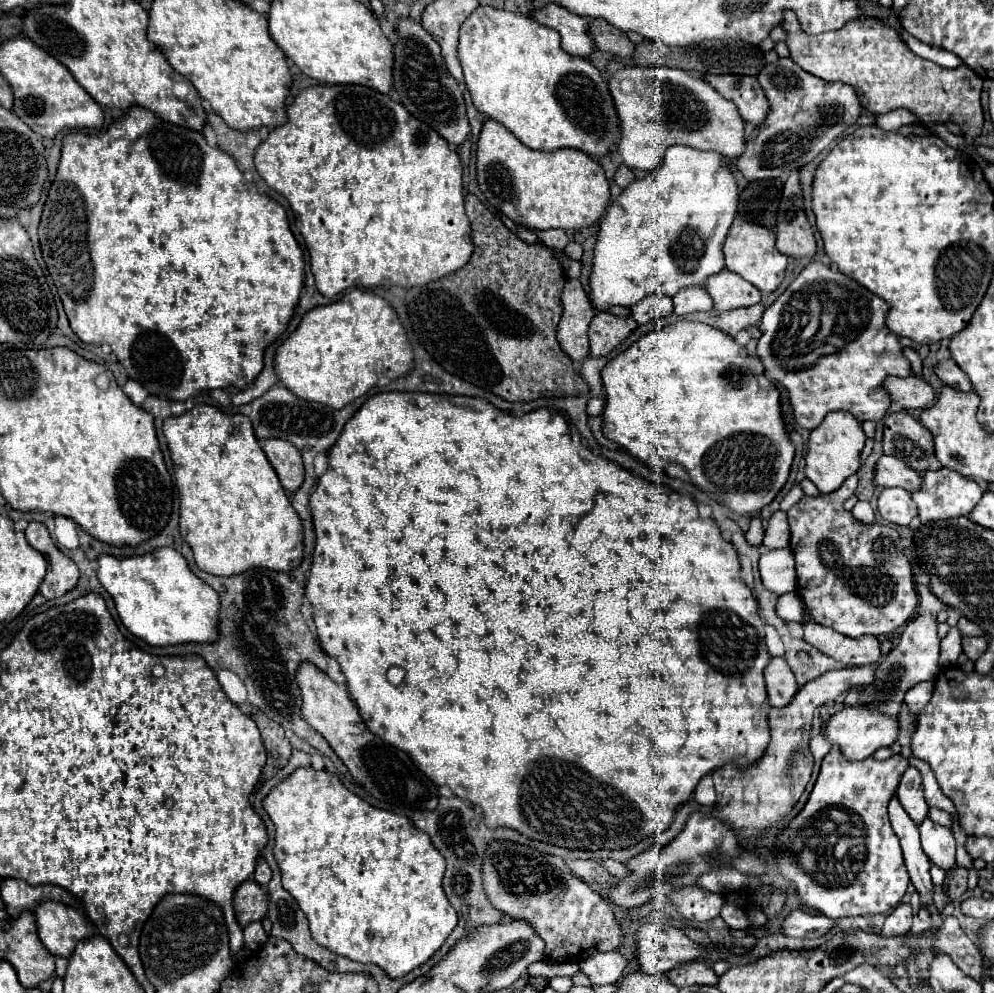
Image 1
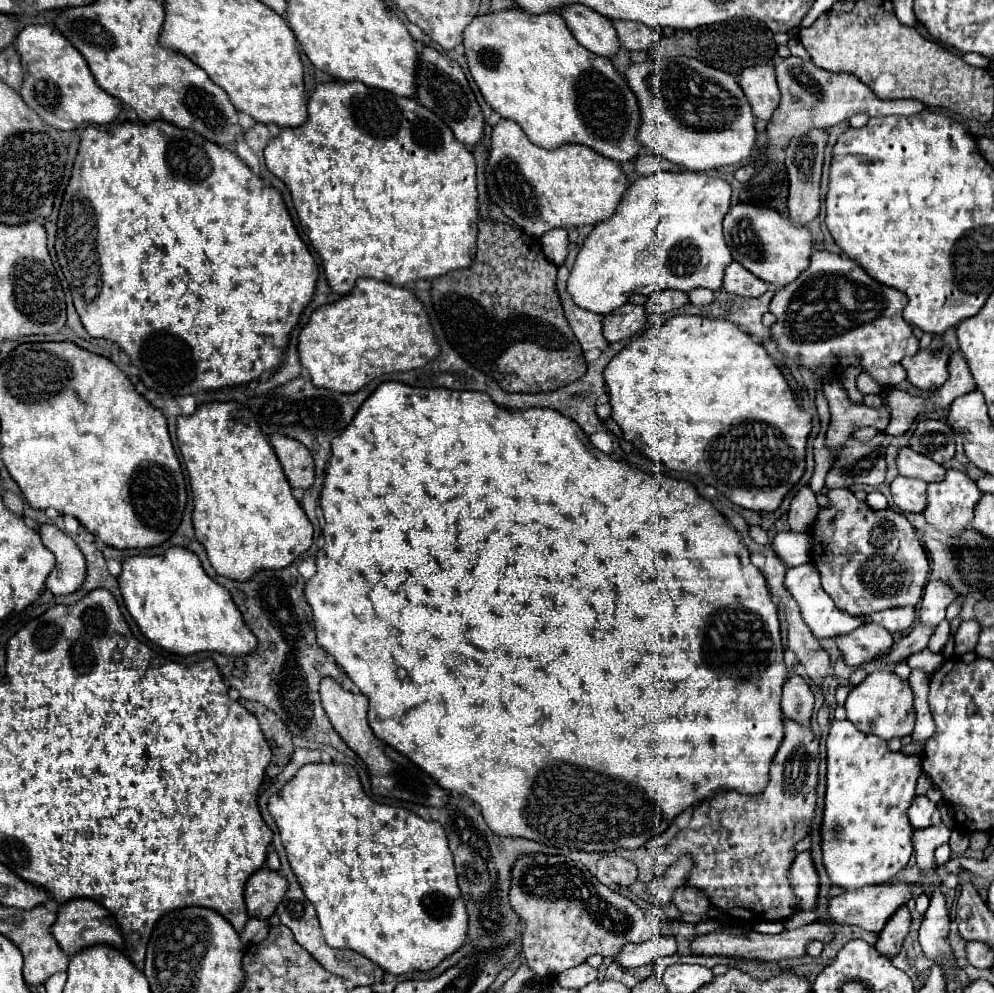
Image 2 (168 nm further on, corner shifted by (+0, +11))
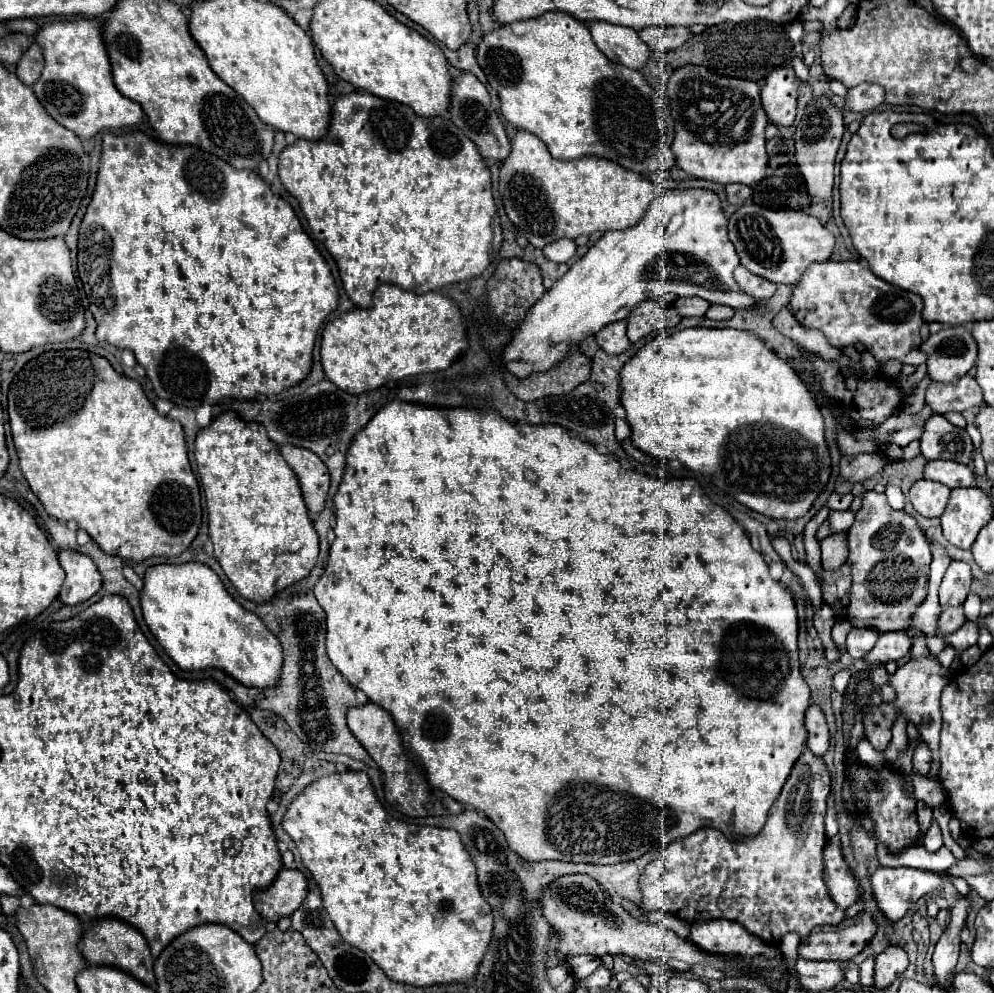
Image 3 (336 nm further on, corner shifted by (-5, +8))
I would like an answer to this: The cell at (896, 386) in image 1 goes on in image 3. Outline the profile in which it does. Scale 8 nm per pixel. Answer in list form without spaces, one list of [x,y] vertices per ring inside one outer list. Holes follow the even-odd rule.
[[[944,327],[936,335],[930,335],[922,343],[920,351],[926,353],[926,357],[928,357],[926,367],[928,367],[930,381],[934,381],[934,383],[954,383],[962,375],[966,375],[972,369],[972,365],[976,363],[976,343],[974,343],[968,327]]]

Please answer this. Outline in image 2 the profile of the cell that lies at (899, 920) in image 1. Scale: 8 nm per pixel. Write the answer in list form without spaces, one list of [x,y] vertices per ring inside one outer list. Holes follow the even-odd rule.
[[[901,906],[901,908],[889,918],[889,922],[887,922],[885,928],[883,928],[883,932],[879,934],[879,940],[875,942],[877,950],[881,950],[881,954],[885,954],[887,958],[897,956],[899,950],[901,950],[903,938],[905,938],[907,932],[909,932],[909,926],[911,926],[909,910],[907,910],[907,906]]]

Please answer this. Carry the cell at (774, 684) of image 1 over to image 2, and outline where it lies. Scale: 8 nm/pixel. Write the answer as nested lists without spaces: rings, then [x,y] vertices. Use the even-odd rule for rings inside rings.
[[[791,676],[789,682],[783,686],[783,716],[801,722],[801,726],[811,726],[813,704],[815,698],[809,684],[801,676]]]

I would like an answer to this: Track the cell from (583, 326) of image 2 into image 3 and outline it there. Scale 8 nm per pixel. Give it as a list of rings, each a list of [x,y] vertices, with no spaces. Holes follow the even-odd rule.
[[[618,321],[602,327],[594,335],[594,339],[596,339],[596,345],[608,355],[620,355],[630,347],[630,341],[626,339],[626,321]]]

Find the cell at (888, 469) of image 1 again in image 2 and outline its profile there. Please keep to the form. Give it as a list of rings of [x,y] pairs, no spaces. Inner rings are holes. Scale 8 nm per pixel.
[[[903,448],[897,456],[897,470],[901,476],[921,478],[925,482],[941,482],[945,478],[945,468],[931,458],[917,454],[911,448]]]

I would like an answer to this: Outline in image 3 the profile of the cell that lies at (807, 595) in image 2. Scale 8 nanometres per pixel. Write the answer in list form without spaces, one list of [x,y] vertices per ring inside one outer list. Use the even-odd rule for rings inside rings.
[[[866,627],[852,629],[846,639],[846,649],[854,659],[860,659],[866,651],[870,651],[870,647],[874,647],[876,639],[878,639],[878,631],[874,629],[866,629]]]

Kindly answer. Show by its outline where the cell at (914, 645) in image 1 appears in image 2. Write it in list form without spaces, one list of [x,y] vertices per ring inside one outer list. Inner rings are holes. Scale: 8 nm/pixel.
[[[931,580],[925,586],[925,594],[919,604],[921,622],[937,626],[941,620],[945,620],[945,610],[955,598],[957,598],[957,592],[947,582]]]

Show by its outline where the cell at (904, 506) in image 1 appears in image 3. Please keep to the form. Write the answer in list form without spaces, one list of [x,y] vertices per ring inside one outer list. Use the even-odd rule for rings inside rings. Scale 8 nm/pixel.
[[[920,479],[910,487],[910,503],[922,517],[940,517],[946,509],[950,489],[942,483]]]

